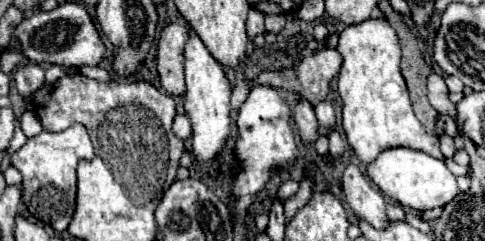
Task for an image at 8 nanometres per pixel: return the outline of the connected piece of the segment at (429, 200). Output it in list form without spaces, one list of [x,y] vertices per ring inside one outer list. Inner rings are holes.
[[[392,148],[384,150],[372,164],[366,168],[366,176],[392,200],[396,200],[404,208],[412,210],[428,210],[428,208],[442,208],[446,206],[456,194],[458,184],[456,176],[448,170],[446,162],[436,160],[424,152],[410,150],[410,148]]]

